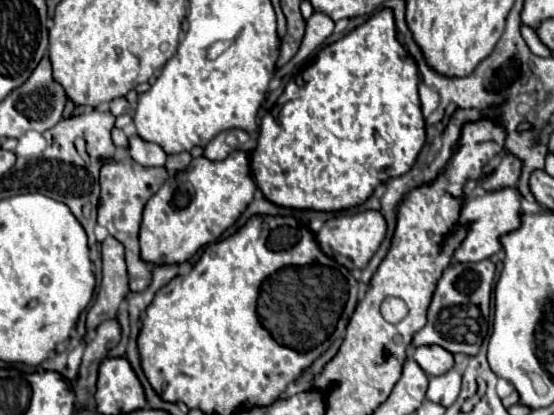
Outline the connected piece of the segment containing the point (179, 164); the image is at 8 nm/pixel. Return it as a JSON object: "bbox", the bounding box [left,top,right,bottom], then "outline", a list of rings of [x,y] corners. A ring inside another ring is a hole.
{"bbox":[166,152,192,172],"outline":[[[190,152],[172,154],[172,156],[168,156],[168,160],[166,160],[166,170],[168,170],[168,172],[178,172],[178,170],[184,170],[184,168],[190,164],[190,160],[192,160]]]}

